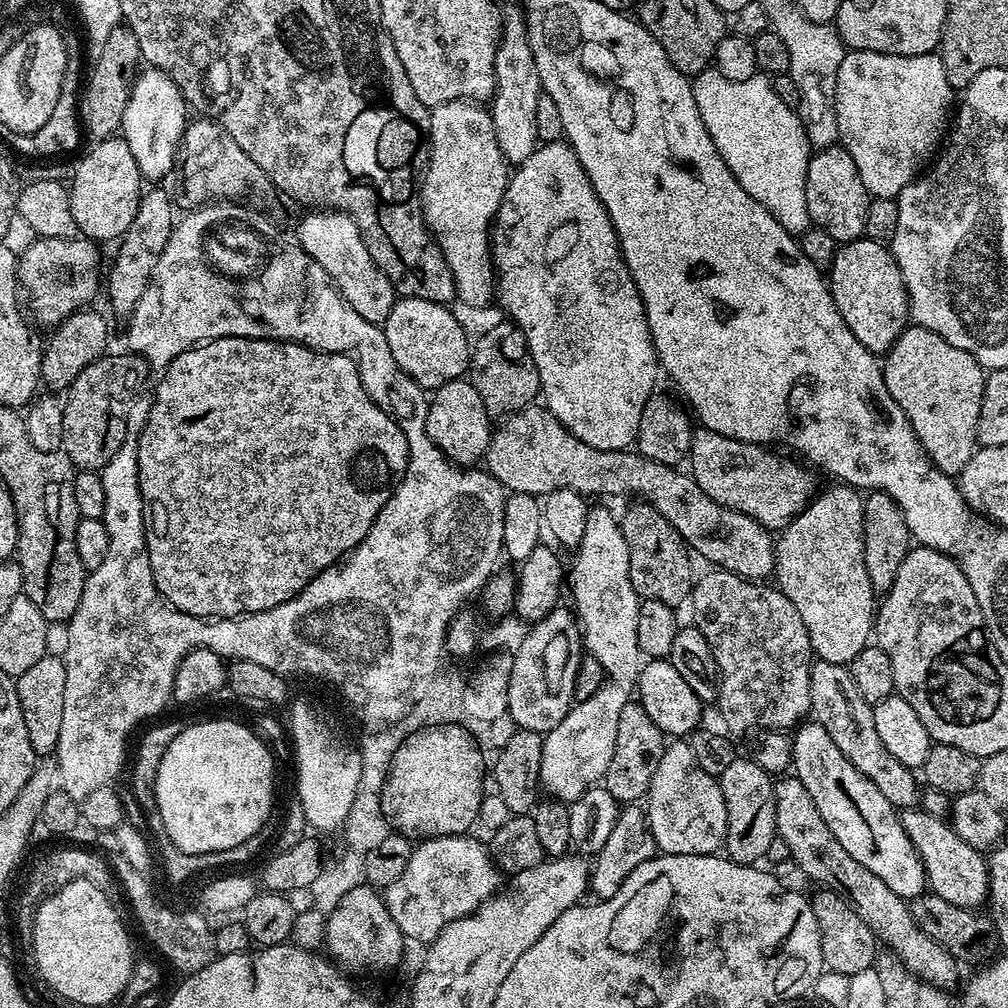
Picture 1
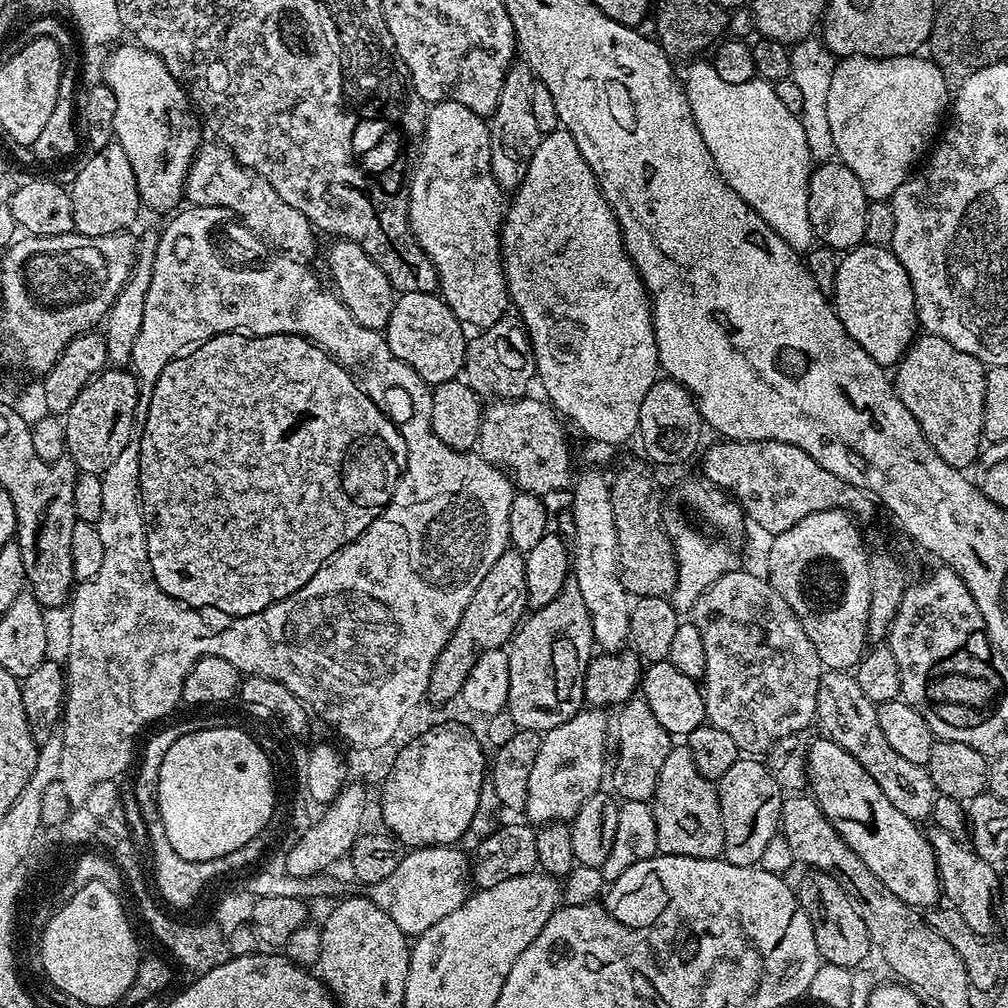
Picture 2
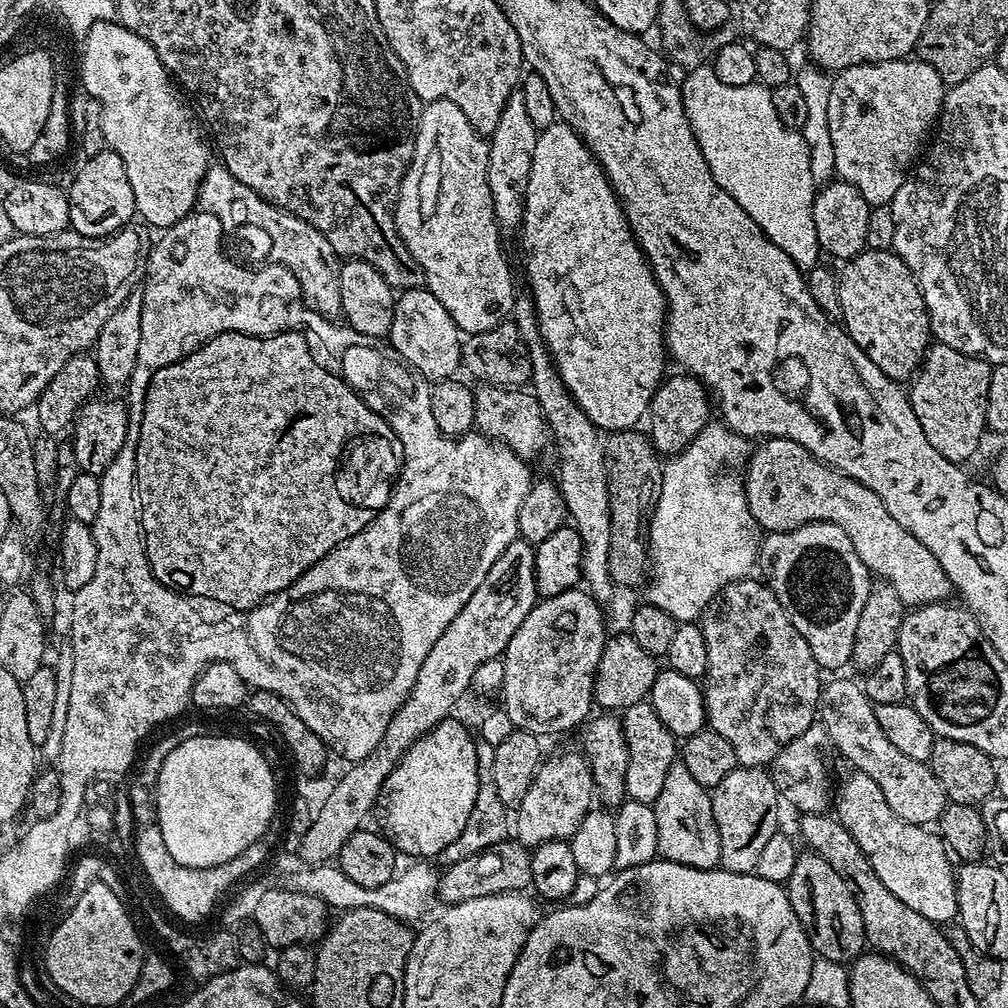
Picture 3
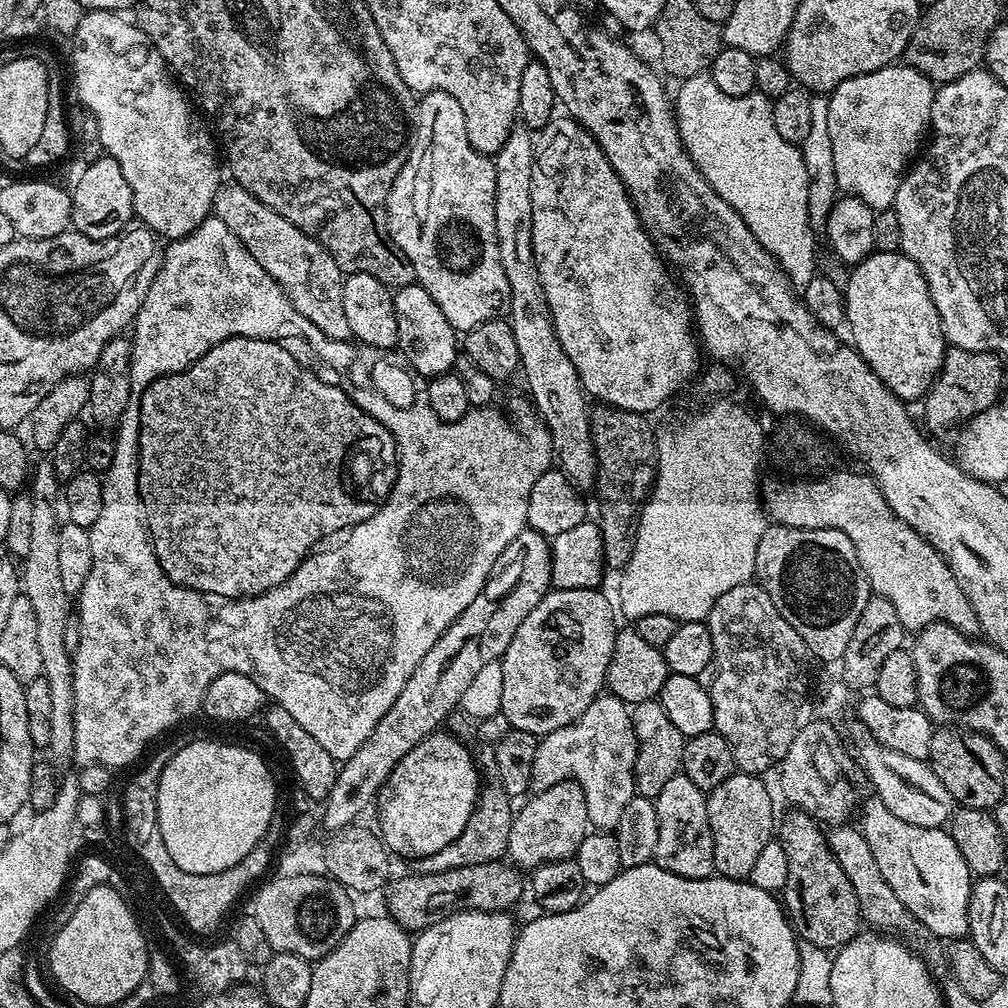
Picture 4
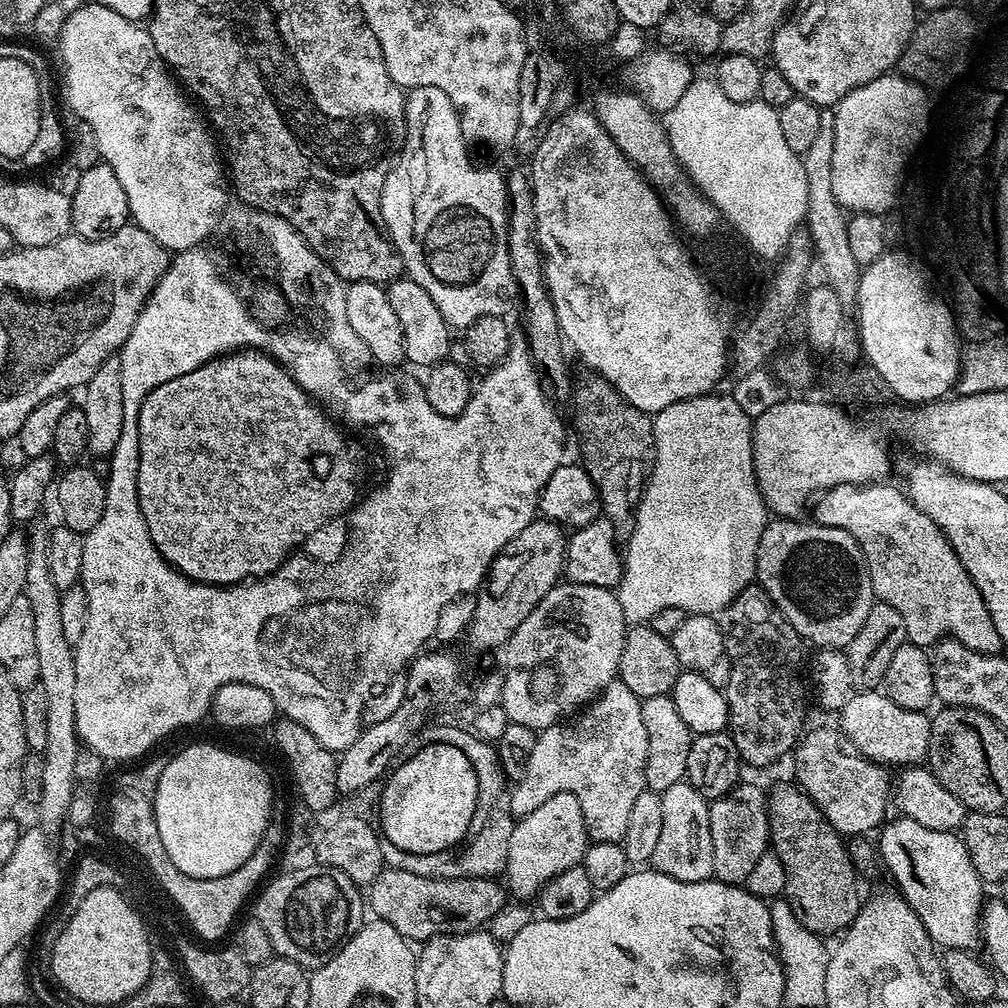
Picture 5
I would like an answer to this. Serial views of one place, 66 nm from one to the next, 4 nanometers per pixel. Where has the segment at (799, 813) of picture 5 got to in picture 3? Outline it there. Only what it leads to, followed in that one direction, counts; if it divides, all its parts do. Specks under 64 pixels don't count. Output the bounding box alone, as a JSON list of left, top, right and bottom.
[786,851,865,962]

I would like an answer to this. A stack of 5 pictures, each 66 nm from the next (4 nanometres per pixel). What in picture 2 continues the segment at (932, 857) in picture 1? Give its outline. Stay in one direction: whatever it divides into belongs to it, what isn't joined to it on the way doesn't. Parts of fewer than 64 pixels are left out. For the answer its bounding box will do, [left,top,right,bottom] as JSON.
[927,827,1001,937]

